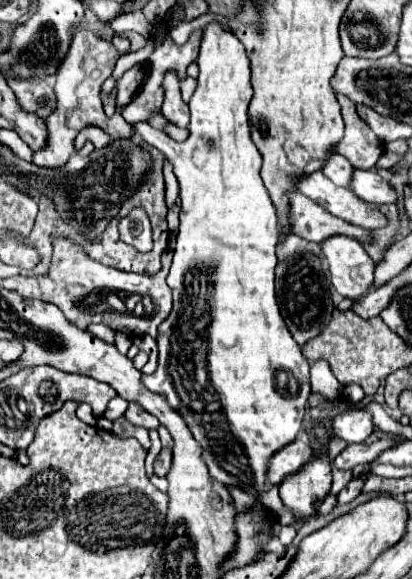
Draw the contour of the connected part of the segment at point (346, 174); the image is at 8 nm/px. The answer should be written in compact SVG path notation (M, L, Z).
M332 154L332 158L328 158L324 170L322 170L336 186L342 186L342 188L350 188L350 182L352 182L352 172L354 172L354 166L340 154Z

